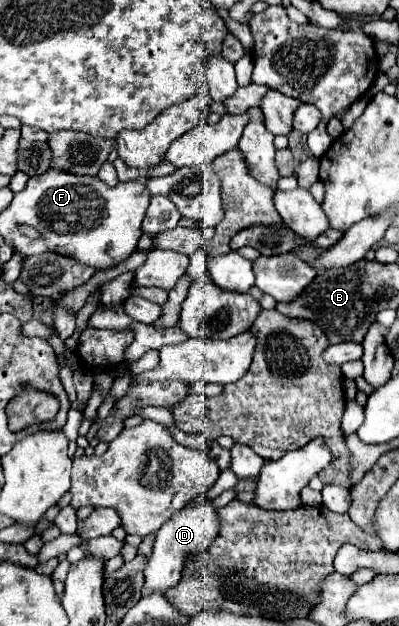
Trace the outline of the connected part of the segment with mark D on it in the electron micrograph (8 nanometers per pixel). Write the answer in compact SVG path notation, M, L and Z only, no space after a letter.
M202 500L196 506L186 506L180 512L176 512L172 518L168 518L156 534L154 550L144 570L146 592L162 594L166 588L176 586L182 568L186 564L186 556L196 556L198 552L206 552L206 548L210 548L210 544L214 542L216 534L218 534L218 510L214 508L212 500Z

